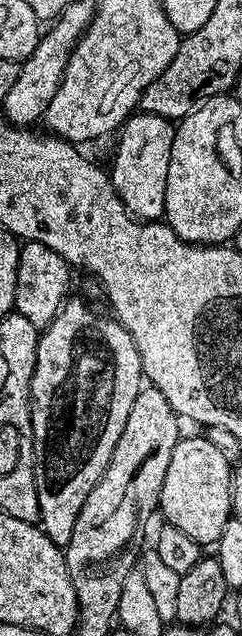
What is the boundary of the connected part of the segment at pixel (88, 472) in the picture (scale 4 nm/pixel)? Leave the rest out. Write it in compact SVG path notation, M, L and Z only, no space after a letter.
M67 299L56 318L41 329L36 350L36 366L30 383L30 417L34 431L34 473L40 498L40 527L52 542L64 546L72 538L72 526L84 506L84 498L100 482L116 442L128 422L128 410L144 386L140 354L132 334L113 315L97 312L82 300Z

